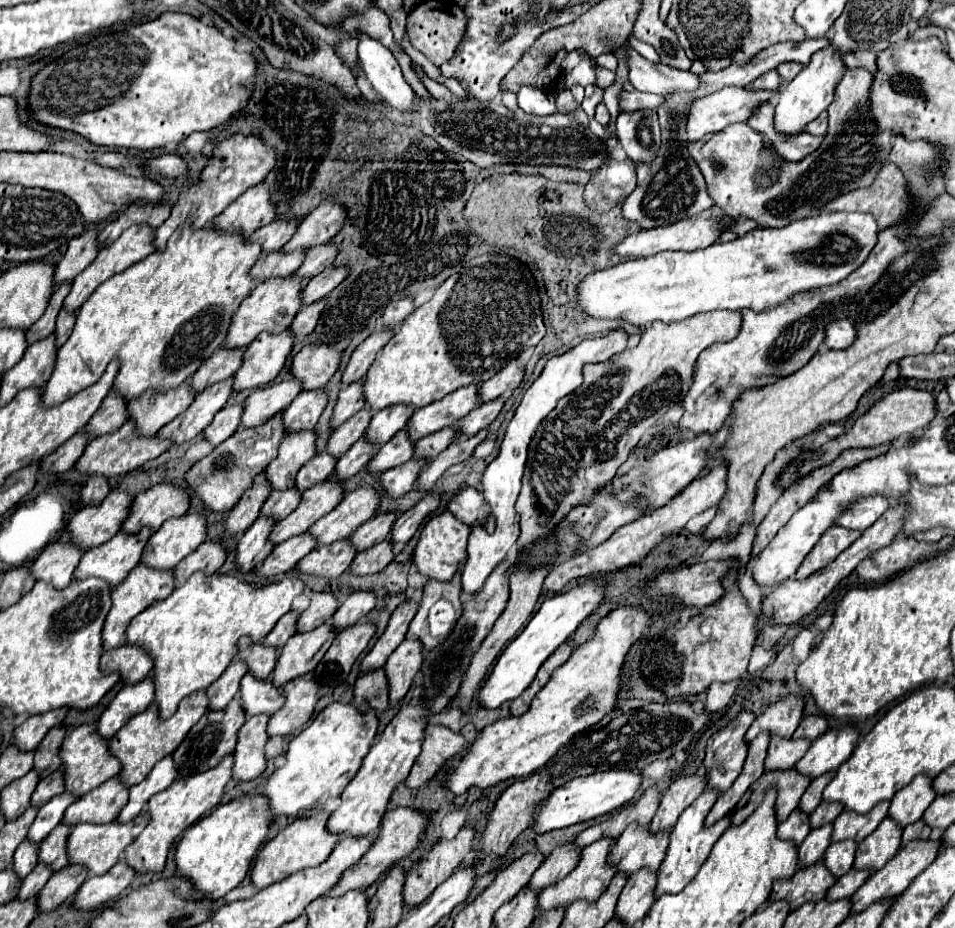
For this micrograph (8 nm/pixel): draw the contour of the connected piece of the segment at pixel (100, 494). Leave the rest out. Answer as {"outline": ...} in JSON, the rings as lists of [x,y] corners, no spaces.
{"outline":[[[90,476],[84,490],[82,490],[82,506],[88,506],[88,504],[100,504],[110,492],[110,484],[108,484],[108,478],[104,476]]]}

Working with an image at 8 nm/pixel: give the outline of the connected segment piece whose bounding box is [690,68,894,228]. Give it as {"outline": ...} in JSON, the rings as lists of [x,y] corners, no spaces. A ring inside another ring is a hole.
{"outline":[[[856,68],[846,70],[836,86],[834,102],[828,108],[828,134],[822,146],[802,162],[782,162],[780,178],[772,188],[760,188],[754,182],[754,172],[766,172],[770,152],[764,150],[762,138],[748,124],[730,124],[724,130],[700,138],[690,144],[690,156],[698,162],[712,200],[732,218],[750,218],[772,228],[788,222],[814,216],[832,198],[866,188],[874,182],[880,166],[888,160],[892,148],[892,132],[878,132],[868,110],[872,74]],[[874,170],[874,172],[870,172]]]}

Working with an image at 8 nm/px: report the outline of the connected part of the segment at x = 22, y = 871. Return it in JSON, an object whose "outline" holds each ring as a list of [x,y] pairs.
{"outline":[[[28,838],[16,848],[16,854],[14,854],[14,870],[20,878],[26,878],[34,866],[38,864],[38,844],[30,842]]]}

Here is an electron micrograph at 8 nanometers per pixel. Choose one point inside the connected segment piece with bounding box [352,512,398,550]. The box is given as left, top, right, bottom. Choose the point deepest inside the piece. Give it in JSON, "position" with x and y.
{"position":[378,528]}

